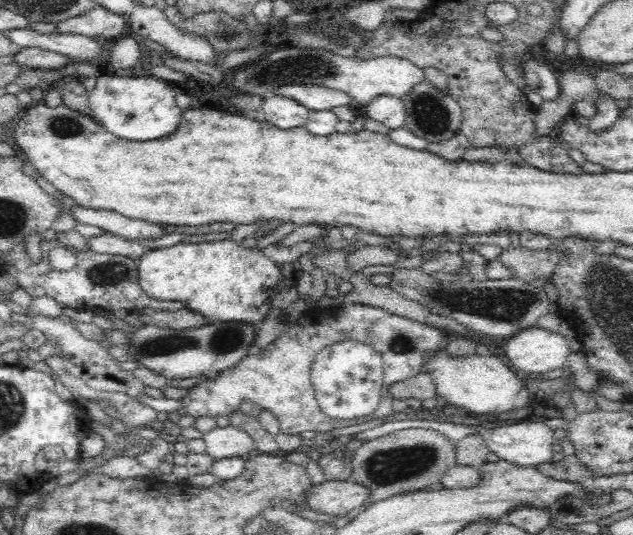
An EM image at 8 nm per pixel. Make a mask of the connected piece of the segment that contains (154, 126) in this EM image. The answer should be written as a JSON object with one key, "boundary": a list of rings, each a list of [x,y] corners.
{"boundary":[[[103,70],[88,97],[92,117],[114,136],[122,140],[149,141],[170,136],[180,125],[182,109],[174,102],[175,92],[175,85],[154,76],[139,77]]]}

